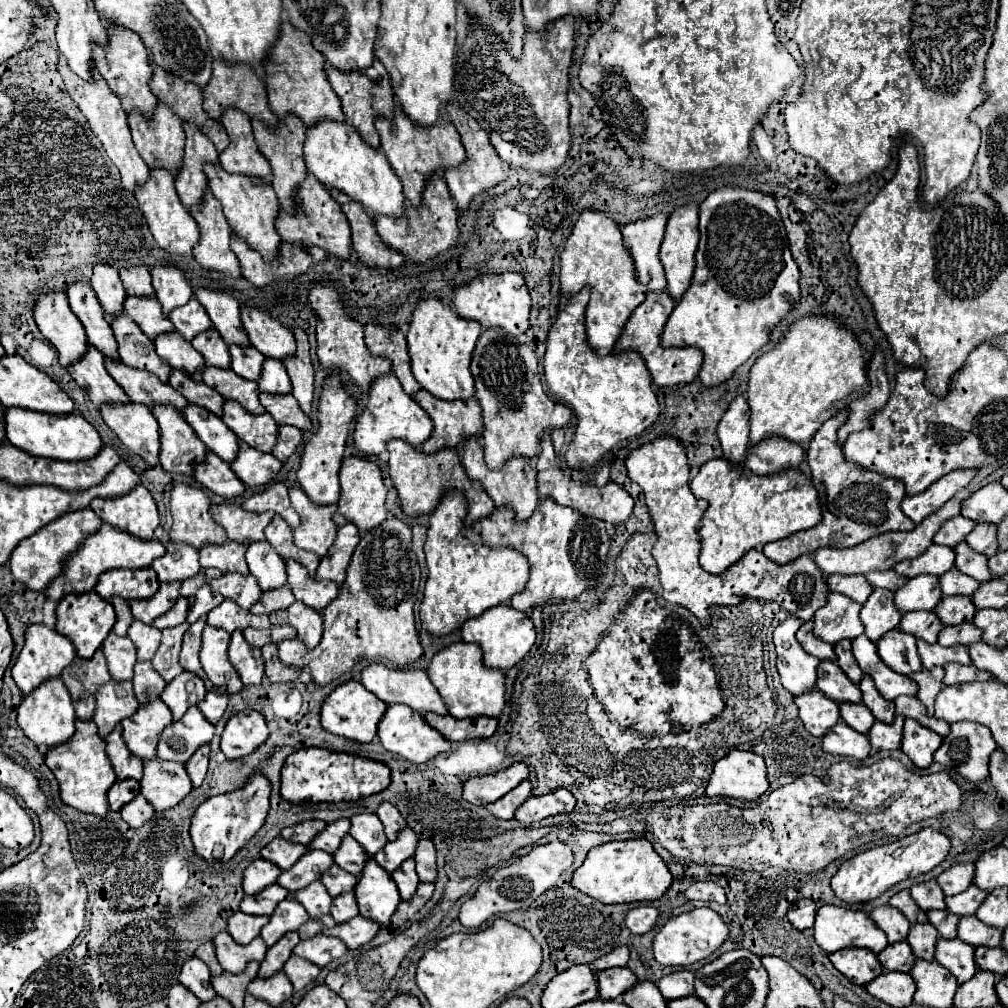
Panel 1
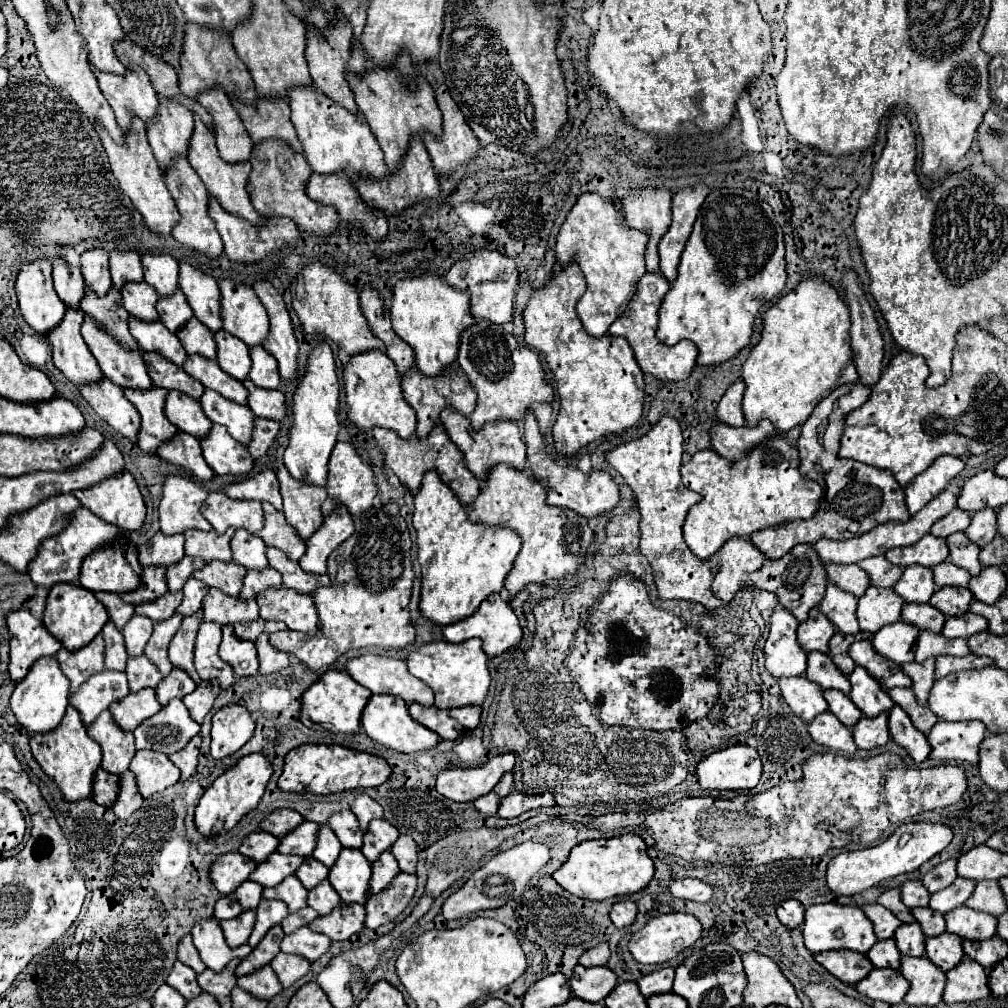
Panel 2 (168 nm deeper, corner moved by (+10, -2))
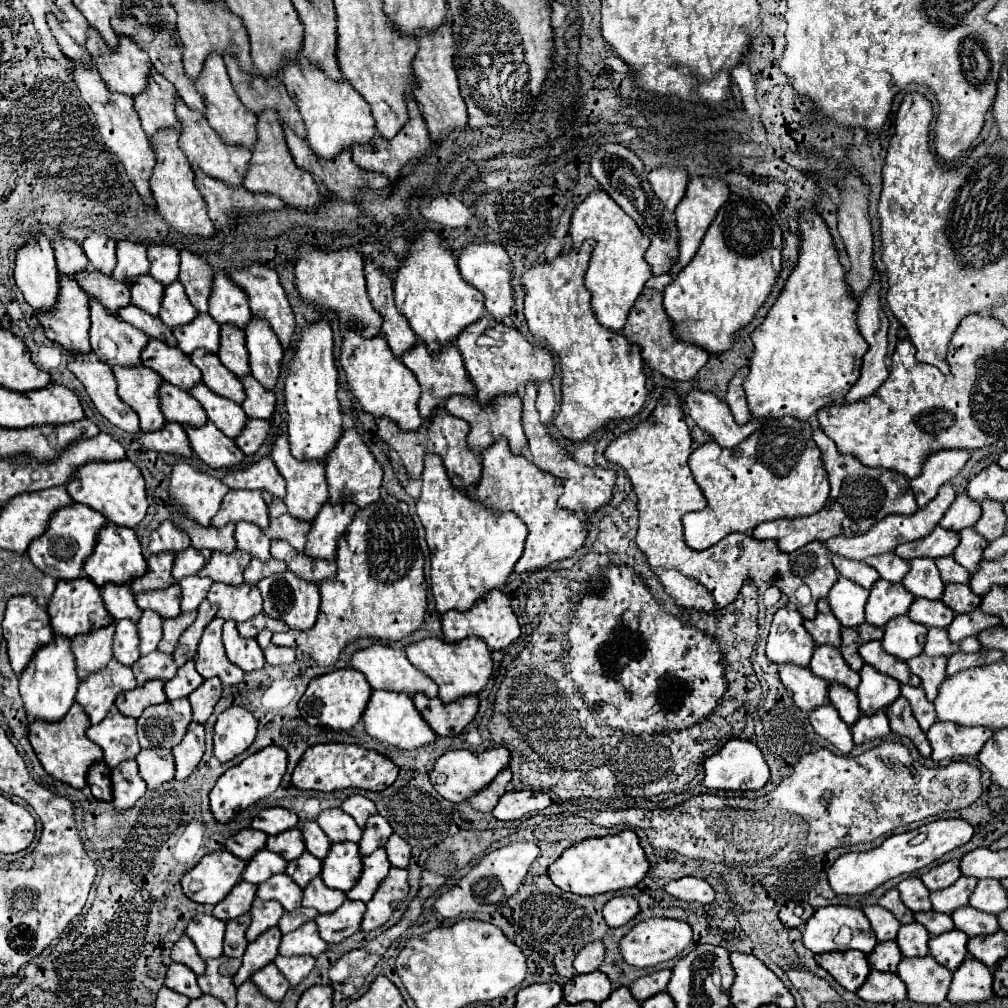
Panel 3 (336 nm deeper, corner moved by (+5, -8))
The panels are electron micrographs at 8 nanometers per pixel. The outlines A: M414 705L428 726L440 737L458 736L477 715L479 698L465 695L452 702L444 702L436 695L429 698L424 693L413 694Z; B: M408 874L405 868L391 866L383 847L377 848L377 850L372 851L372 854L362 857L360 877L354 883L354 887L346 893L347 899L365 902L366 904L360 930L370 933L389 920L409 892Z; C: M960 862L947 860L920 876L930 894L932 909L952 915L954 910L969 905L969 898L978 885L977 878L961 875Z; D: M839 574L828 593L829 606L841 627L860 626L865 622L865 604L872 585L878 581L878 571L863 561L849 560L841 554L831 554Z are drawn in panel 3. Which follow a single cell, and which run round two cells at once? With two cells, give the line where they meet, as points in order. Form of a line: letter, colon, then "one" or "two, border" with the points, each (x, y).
A: one
B: two, border (391, 866), (377, 885), (365, 903)
C: two, border (961, 875), (954, 883), (940, 889), (935, 889), (931, 893)
D: two, border (839, 575), (848, 577), (868, 590)

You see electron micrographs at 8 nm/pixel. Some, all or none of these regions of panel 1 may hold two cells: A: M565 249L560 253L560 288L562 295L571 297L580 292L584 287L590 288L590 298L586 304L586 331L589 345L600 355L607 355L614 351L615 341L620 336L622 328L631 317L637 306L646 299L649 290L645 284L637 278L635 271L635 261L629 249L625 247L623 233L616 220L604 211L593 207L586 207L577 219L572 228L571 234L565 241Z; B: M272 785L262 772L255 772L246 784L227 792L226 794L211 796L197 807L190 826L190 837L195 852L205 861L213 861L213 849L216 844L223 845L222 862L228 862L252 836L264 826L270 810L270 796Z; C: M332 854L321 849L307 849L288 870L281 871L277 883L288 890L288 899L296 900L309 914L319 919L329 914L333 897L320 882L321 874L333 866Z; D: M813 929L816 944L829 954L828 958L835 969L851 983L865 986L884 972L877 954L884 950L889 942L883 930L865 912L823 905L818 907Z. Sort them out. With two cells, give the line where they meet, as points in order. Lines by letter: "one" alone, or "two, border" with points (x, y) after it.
A: one
B: one
C: two, border (319, 881), (313, 881), (303, 888), (288, 892)
D: two, border (829, 954), (843, 947), (850, 946), (865, 947), (876, 954)

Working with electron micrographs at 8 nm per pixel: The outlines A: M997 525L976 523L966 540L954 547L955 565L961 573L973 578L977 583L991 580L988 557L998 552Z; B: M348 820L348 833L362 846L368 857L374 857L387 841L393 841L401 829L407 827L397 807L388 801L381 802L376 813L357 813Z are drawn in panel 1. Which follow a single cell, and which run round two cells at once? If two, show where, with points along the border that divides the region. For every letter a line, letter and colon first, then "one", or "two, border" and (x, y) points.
A: two, border (963, 541), (972, 549), (987, 557)
B: two, border (376, 813), (383, 827), (387, 840)

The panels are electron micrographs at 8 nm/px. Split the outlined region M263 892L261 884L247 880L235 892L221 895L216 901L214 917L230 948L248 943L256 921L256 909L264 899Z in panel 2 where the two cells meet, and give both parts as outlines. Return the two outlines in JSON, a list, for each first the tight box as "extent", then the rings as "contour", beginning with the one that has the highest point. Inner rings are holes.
[{"extent":[214,880,264,921],"contour":[[[251,880],[243,882],[235,892],[221,895],[215,903],[214,917],[217,921],[223,919],[236,918],[246,910],[253,910],[259,906],[259,902],[264,899],[264,887]]]},{"extent":[218,910,256,948],"contour":[[[246,910],[236,918],[223,919],[218,924],[230,948],[248,943],[256,921],[256,911]]]}]

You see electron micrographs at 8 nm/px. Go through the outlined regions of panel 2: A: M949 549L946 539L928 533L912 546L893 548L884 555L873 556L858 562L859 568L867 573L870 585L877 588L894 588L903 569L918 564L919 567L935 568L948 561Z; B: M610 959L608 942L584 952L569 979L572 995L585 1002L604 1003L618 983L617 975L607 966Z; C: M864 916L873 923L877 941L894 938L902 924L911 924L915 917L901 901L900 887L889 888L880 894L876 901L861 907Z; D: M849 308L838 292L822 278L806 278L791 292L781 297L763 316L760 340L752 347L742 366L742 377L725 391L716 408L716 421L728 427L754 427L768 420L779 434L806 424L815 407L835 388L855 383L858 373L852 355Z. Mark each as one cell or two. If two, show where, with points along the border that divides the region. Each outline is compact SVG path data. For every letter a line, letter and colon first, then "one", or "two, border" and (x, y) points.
A: two, border (884, 554), (888, 561), (902, 569)
B: two, border (578, 965), (586, 967), (606, 966)
C: two, border (875, 902), (886, 907), (901, 922)
D: two, border (741, 378), (744, 383), (741, 408), (746, 424)

